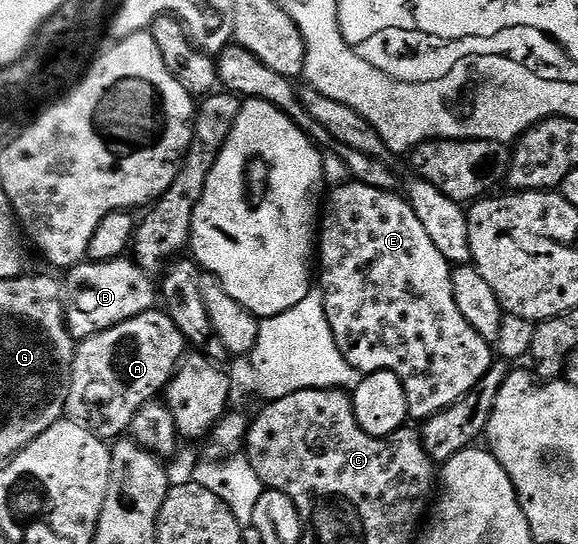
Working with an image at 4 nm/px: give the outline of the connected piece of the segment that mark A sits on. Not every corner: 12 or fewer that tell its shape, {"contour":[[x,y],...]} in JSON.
{"contour":[[160,308],[83,339],[67,417],[119,439],[185,357]]}

